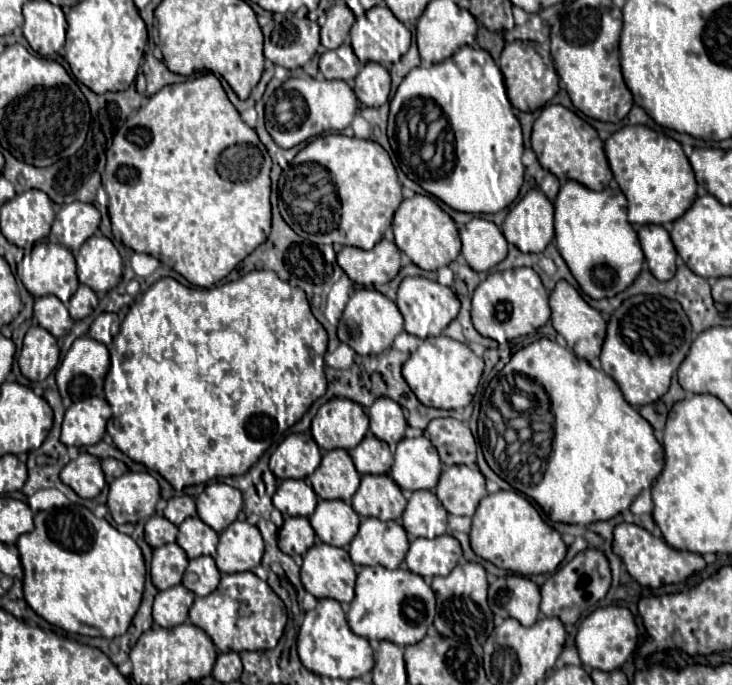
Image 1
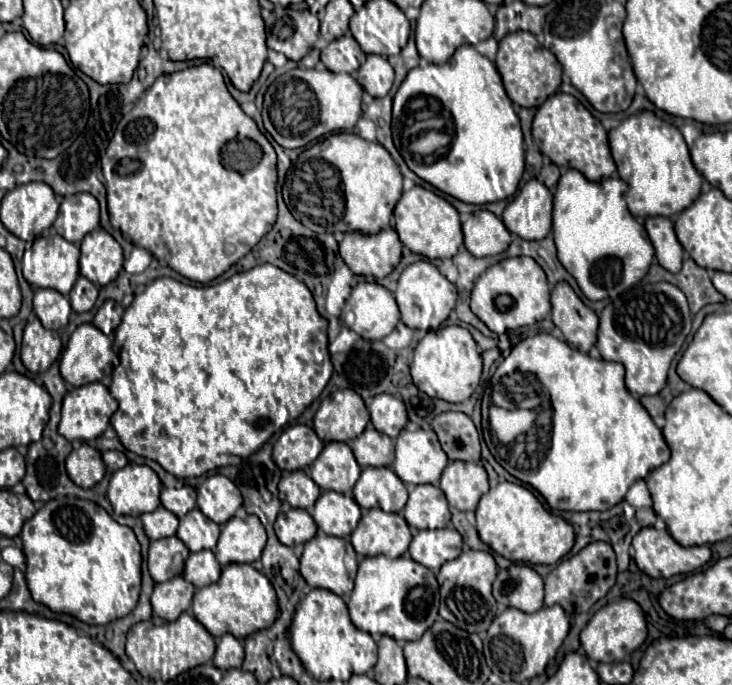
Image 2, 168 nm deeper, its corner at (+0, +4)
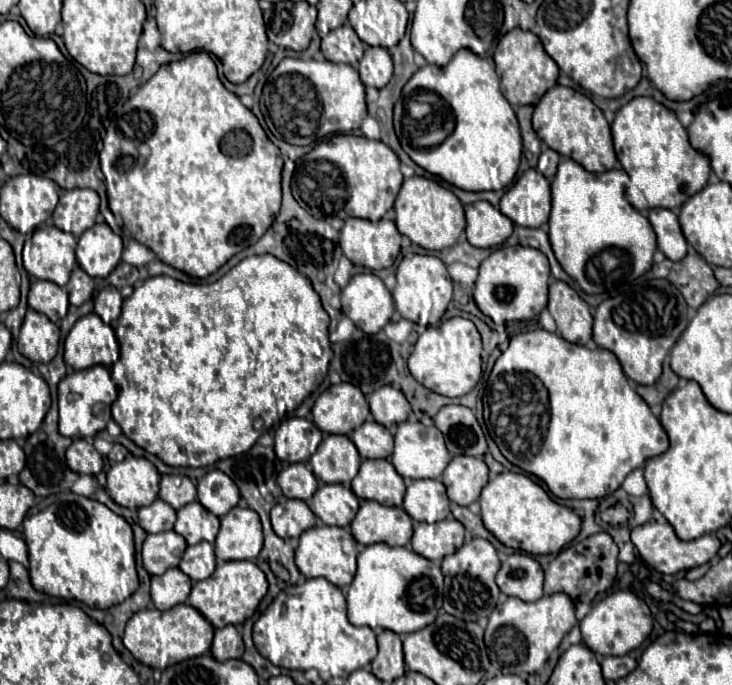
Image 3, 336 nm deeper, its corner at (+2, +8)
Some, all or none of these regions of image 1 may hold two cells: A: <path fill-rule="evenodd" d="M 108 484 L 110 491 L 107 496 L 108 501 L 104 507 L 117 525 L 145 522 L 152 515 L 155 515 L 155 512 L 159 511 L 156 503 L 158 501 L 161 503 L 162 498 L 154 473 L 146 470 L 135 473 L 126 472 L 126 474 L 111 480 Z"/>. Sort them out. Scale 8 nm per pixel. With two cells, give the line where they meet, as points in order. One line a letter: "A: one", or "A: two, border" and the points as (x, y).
A: one

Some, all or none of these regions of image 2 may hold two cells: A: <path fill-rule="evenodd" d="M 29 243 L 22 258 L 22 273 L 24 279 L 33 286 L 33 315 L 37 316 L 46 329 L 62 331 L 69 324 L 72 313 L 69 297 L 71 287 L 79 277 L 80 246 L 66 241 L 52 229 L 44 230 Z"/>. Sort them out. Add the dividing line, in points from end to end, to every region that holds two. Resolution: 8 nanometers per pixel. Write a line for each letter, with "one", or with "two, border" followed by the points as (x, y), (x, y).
A: two, border (34, 289), (36, 287), (55, 288), (66, 296)

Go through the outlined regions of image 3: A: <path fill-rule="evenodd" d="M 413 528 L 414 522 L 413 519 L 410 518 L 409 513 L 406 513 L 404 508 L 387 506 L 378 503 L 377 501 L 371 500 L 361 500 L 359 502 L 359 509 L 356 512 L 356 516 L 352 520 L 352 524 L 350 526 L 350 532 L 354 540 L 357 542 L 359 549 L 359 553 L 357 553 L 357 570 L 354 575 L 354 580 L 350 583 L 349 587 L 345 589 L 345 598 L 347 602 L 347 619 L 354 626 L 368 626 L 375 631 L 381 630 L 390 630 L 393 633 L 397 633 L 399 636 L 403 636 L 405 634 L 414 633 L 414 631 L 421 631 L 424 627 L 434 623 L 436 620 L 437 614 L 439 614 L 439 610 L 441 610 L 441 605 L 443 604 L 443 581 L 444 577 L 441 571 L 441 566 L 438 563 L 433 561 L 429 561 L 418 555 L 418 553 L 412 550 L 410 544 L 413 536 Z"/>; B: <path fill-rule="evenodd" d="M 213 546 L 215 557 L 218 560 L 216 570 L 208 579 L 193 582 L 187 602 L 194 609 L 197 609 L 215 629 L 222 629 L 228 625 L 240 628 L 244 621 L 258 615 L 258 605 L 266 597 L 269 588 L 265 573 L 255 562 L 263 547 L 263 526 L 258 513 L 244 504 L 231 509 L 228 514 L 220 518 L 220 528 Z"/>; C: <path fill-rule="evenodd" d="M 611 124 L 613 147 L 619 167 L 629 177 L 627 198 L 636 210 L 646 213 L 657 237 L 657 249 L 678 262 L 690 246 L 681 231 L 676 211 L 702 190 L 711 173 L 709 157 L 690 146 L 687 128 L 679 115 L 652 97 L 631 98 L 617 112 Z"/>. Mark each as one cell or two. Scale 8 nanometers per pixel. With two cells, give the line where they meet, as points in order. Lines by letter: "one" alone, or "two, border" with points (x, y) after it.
A: two, border (409, 545), (389, 546), (378, 542), (360, 547)
B: two, border (254, 560), (234, 559), (218, 561)
C: two, border (675, 211), (670, 208), (655, 207), (645, 212)

